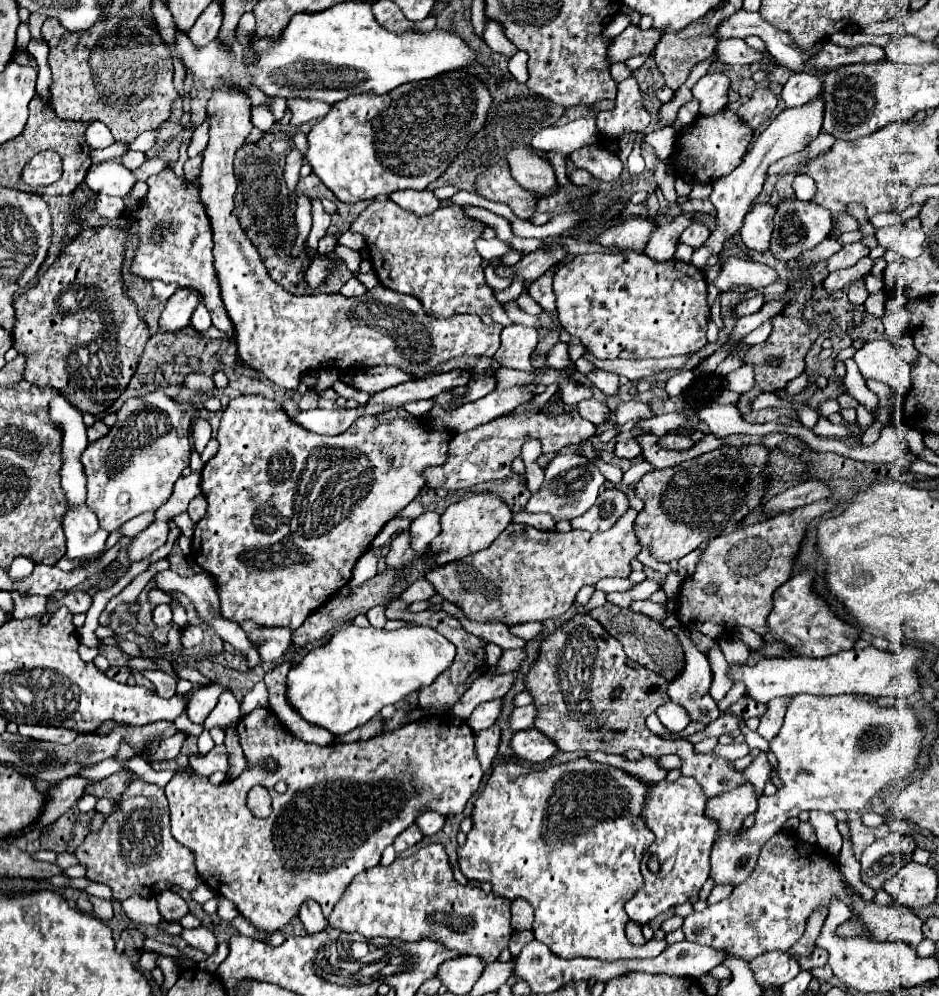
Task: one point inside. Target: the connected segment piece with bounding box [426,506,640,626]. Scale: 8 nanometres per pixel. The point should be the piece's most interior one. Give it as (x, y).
(526, 575)

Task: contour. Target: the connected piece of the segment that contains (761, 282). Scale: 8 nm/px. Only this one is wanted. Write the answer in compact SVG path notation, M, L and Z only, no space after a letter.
M728 256L722 272L716 280L716 286L724 292L736 286L750 286L754 290L766 288L770 284L774 284L778 280L778 272L766 264L760 262L752 262L752 260L740 260L736 256Z

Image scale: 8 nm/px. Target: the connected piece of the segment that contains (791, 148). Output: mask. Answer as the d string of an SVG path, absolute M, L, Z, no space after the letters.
M822 92L818 98L814 98L814 102L808 102L806 106L800 106L800 108L786 108L782 110L772 122L770 126L756 138L756 142L752 144L752 148L746 152L746 156L742 158L742 164L730 172L728 176L716 180L712 184L712 194L710 194L710 202L716 206L718 210L718 216L716 216L716 228L710 232L710 238L698 248L694 250L692 258L690 258L690 264L698 266L698 270L704 270L704 266L708 264L710 256L718 256L724 248L724 242L730 240L740 228L742 228L742 222L744 222L744 216L748 214L748 210L752 208L752 202L754 198L762 192L762 184L768 176L768 168L784 158L784 156L790 156L794 152L800 152L804 150L804 146L808 142L812 142L820 132L822 132L822 120L824 120L824 98L822 98Z

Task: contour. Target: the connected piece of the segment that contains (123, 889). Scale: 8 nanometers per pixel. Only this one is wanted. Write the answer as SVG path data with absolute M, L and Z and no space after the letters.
M136 778L128 784L122 794L120 810L106 818L100 832L88 834L78 846L76 856L82 866L86 866L86 876L94 882L112 888L116 900L126 900L130 896L158 896L164 888L182 886L194 892L202 878L194 870L194 854L186 850L170 834L170 814L164 788Z

